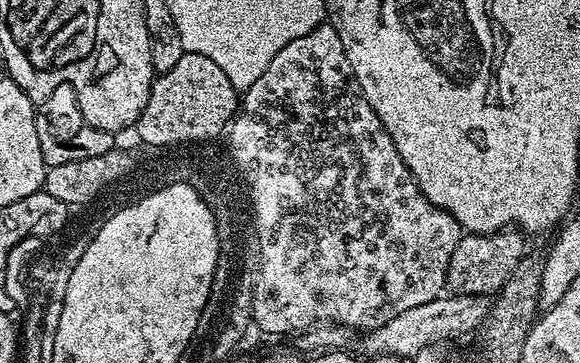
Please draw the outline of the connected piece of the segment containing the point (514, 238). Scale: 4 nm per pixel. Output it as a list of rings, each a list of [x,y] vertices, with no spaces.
[[[505,228],[493,234],[465,233],[458,240],[458,248],[454,248],[454,256],[450,256],[447,289],[458,294],[495,295],[525,256],[523,237],[525,235],[516,228]]]

